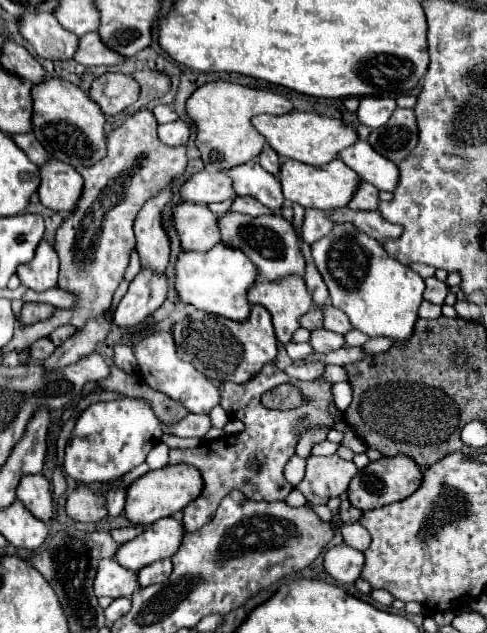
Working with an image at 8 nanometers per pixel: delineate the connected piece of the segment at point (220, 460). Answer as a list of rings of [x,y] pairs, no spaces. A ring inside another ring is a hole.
[[[267,364],[255,378],[251,378],[245,384],[223,382],[221,386],[219,386],[221,408],[227,414],[233,414],[235,420],[243,420],[245,432],[235,434],[235,436],[223,436],[219,440],[205,442],[197,448],[169,452],[169,464],[181,464],[181,462],[191,464],[201,472],[201,476],[205,480],[205,488],[203,488],[201,496],[197,500],[193,500],[189,506],[185,506],[185,510],[183,510],[185,532],[195,532],[197,528],[207,524],[213,518],[217,504],[231,490],[241,490],[251,500],[265,500],[265,502],[285,500],[287,494],[293,490],[293,486],[285,480],[283,468],[289,462],[289,458],[295,454],[295,446],[301,438],[301,432],[311,430],[315,424],[333,428],[333,416],[327,410],[329,404],[333,404],[333,394],[331,394],[333,384],[327,380],[313,380],[313,382],[293,380],[283,370],[275,368],[273,364]],[[279,384],[299,386],[303,390],[303,394],[309,398],[307,404],[303,404],[295,410],[265,408],[261,404],[261,394]]]

